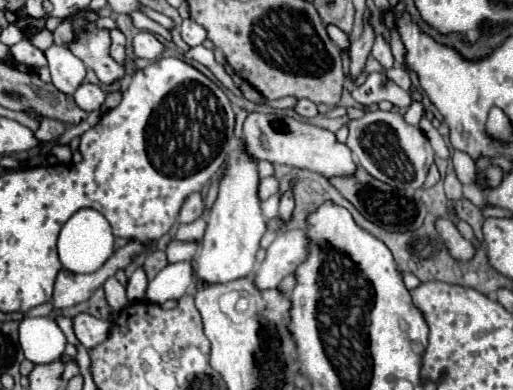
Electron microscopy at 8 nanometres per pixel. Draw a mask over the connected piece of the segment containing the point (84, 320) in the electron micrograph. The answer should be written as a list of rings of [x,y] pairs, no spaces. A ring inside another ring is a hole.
[[[78,314],[74,318],[74,332],[86,348],[92,348],[92,346],[98,346],[100,342],[104,342],[108,338],[110,324],[98,320],[90,314]]]

